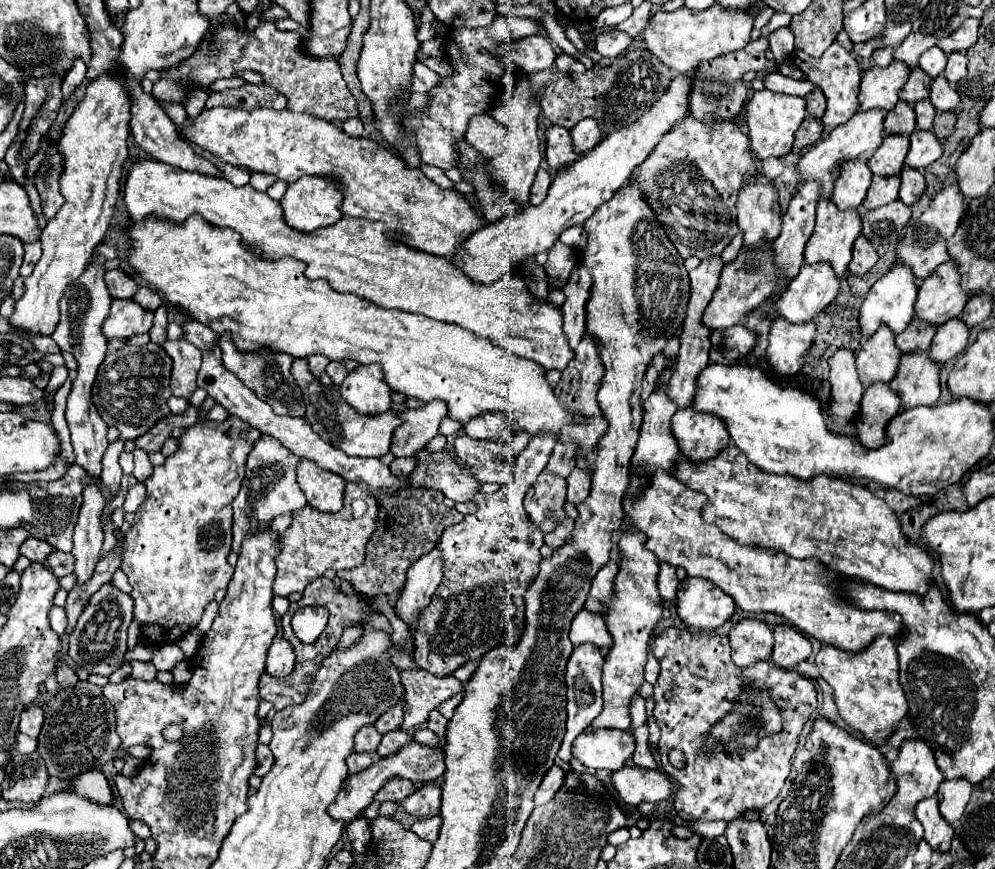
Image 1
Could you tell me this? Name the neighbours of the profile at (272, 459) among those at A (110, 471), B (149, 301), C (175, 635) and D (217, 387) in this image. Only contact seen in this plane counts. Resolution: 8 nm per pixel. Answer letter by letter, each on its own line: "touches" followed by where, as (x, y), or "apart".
A: apart
B: apart
C: touches (239, 491)
D: touches (283, 444)

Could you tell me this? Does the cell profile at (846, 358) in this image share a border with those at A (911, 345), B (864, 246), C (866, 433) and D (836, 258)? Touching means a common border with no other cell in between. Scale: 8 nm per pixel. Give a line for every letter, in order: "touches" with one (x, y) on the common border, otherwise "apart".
A: apart
B: apart
C: touches (860, 403)
D: apart

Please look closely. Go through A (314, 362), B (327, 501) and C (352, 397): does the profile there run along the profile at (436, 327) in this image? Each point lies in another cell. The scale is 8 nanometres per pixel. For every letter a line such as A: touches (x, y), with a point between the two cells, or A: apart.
A: touches (319, 354)
B: apart
C: touches (381, 372)

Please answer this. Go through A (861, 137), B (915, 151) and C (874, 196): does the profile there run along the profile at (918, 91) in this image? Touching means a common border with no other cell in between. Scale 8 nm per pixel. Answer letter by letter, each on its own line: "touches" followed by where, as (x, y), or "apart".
A: apart
B: apart
C: apart

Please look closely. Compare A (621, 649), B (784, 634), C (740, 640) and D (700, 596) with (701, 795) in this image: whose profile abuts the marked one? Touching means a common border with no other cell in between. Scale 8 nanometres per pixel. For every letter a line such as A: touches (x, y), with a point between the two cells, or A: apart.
A: touches (650, 642)
B: touches (781, 666)
C: touches (743, 667)
D: touches (697, 629)

